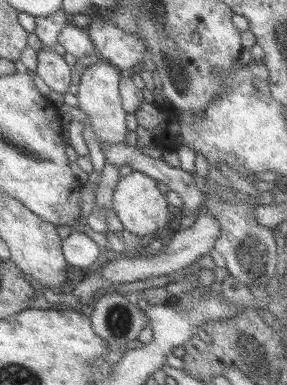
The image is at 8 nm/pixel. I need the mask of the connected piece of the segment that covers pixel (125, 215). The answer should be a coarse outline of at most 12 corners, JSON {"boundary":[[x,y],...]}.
{"boundary":[[139,171],[121,176],[111,210],[139,238],[165,230],[166,196]]}

